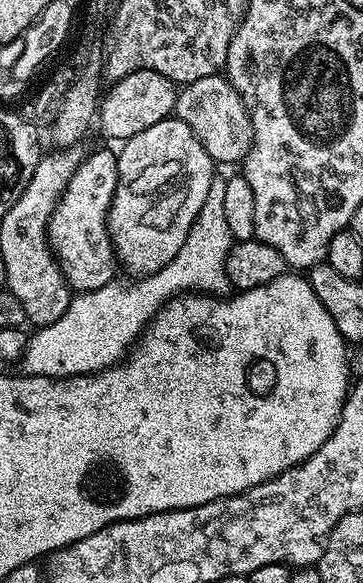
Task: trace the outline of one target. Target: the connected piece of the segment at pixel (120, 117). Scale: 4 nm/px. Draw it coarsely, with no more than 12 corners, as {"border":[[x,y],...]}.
{"border":[[153,69],[112,82],[99,129],[117,143],[174,112],[178,90]]}

